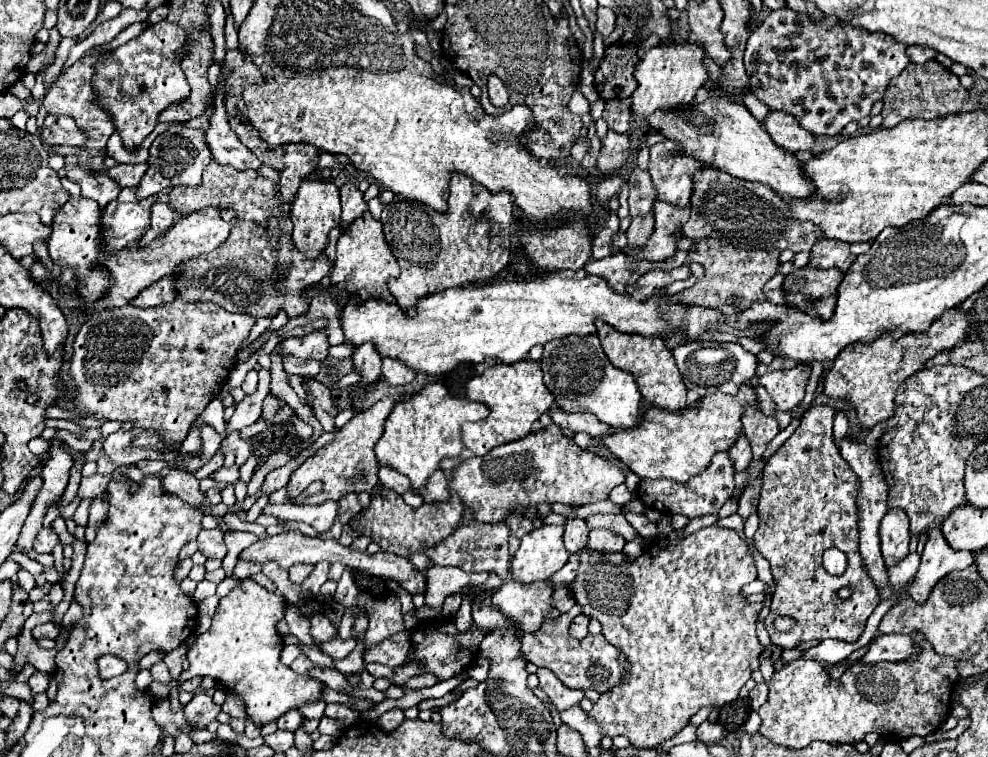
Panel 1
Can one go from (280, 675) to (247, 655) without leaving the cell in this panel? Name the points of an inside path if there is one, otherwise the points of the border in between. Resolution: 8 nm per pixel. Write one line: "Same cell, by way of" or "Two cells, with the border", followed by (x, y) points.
Same cell, by way of (260, 671)

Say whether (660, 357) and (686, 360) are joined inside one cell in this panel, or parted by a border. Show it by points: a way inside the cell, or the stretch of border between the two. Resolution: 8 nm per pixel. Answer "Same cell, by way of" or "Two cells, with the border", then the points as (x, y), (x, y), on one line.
Two cells, with the border (672, 351), (679, 374), (681, 375), (681, 380), (683, 381), (683, 384), (687, 387), (688, 391)

